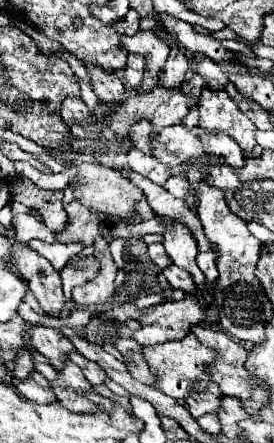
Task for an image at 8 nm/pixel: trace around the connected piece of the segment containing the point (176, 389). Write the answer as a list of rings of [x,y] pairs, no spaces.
[[[189,331],[183,339],[147,347],[145,349],[145,359],[151,365],[151,371],[155,375],[159,375],[159,389],[163,393],[167,393],[173,399],[187,399],[187,395],[191,395],[195,391],[205,391],[209,387],[211,375],[207,373],[207,369],[211,367],[213,361],[219,359],[219,353],[215,353],[215,349],[203,345],[195,337],[195,333]]]

